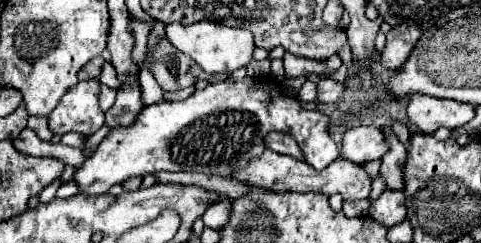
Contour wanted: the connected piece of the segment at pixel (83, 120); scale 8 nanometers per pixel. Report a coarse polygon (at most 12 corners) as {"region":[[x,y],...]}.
{"region":[[88,79],[60,99],[48,119],[54,135],[92,135],[104,125],[100,81]]}

